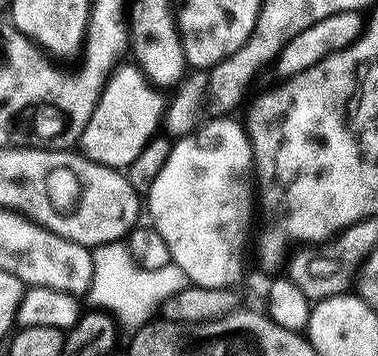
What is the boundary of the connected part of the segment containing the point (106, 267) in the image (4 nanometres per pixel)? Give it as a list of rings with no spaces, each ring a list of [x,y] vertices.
[[[124,242],[103,243],[92,248],[92,252],[93,280],[87,292],[88,306],[108,313],[122,328],[144,327],[156,316],[153,315],[156,311],[158,314],[164,308],[169,298],[179,294],[187,285],[183,269],[172,265],[163,269],[147,269],[133,262]]]

